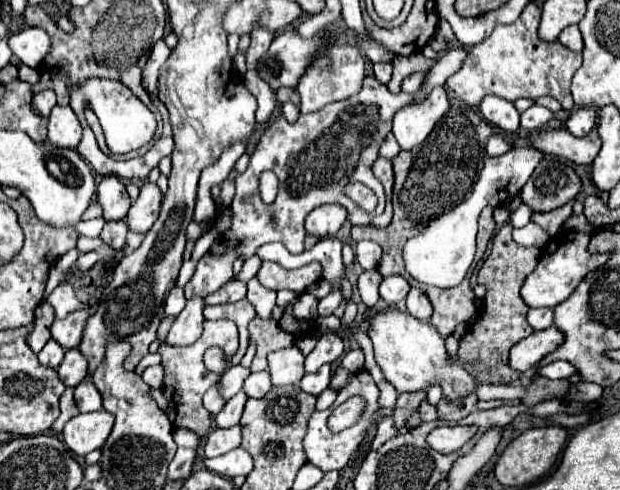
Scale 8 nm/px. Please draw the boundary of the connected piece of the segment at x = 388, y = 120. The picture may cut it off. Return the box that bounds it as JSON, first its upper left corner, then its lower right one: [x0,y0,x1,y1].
[184,44,468,298]

